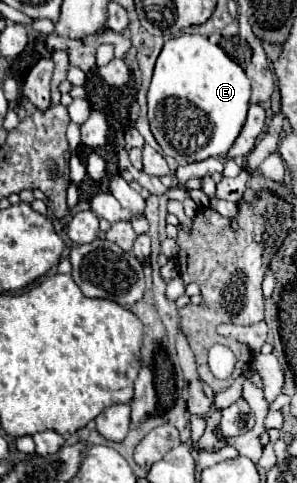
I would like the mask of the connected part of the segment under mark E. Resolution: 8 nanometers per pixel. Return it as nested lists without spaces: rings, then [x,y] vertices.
[[[179,35],[163,45],[155,63],[153,81],[149,85],[149,123],[151,131],[165,155],[171,155],[179,165],[205,161],[209,157],[225,157],[235,139],[239,137],[247,119],[251,85],[243,69],[231,61],[219,45],[209,43],[203,35]]]

